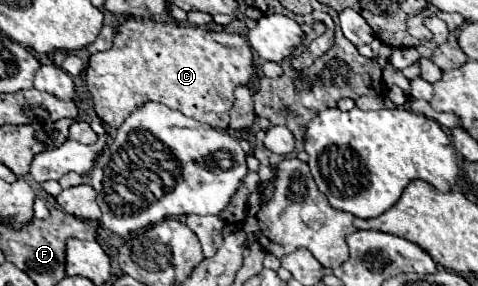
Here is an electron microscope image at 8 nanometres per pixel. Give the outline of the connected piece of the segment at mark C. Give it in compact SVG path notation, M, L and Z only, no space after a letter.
M127 19L117 27L113 47L99 51L89 57L85 71L89 93L95 101L97 115L111 127L121 127L125 119L141 105L155 101L169 109L177 109L187 117L207 123L217 129L229 127L229 111L233 107L233 89L237 85L249 83L253 71L251 49L247 41L235 33L227 31L205 31L197 25L179 25L173 21L153 21L153 19Z

